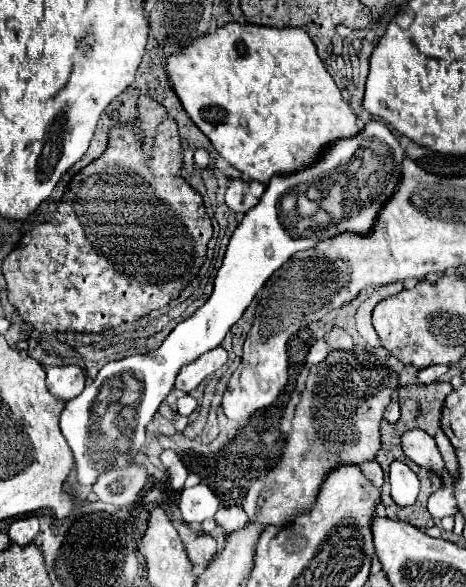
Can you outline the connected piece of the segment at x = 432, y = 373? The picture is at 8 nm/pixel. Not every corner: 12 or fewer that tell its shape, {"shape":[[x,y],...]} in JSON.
{"shape":[[450,364],[430,366],[418,372],[422,384],[436,382],[450,370]]}

